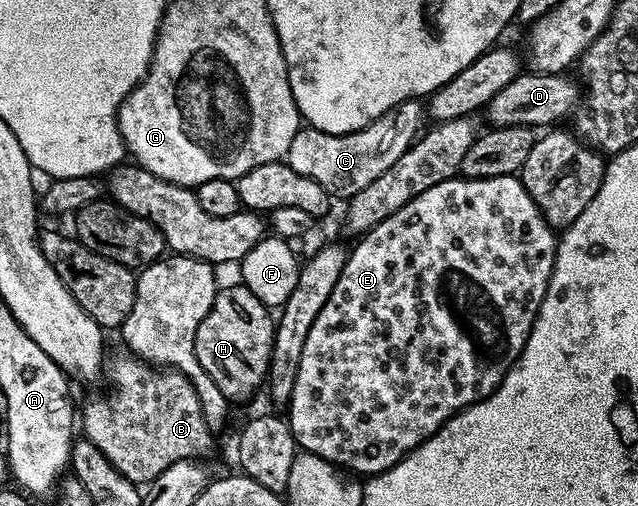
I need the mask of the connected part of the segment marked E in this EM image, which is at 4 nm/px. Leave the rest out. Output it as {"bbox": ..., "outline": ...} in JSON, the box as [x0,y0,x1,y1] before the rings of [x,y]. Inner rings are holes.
{"bbox":[288,175,556,474],"outline":[[[517,175],[497,176],[468,180],[445,180],[432,190],[424,190],[412,202],[408,202],[396,214],[384,218],[373,230],[365,233],[353,249],[349,249],[346,265],[336,282],[324,310],[316,314],[312,330],[304,341],[304,354],[300,354],[300,370],[296,370],[296,386],[288,405],[288,423],[299,449],[324,458],[329,464],[337,464],[354,474],[377,474],[396,466],[412,450],[419,448],[440,426],[447,424],[454,415],[468,405],[490,396],[501,386],[516,358],[528,342],[534,320],[544,302],[550,275],[554,269],[556,232],[542,216],[542,211],[528,194]]]}

